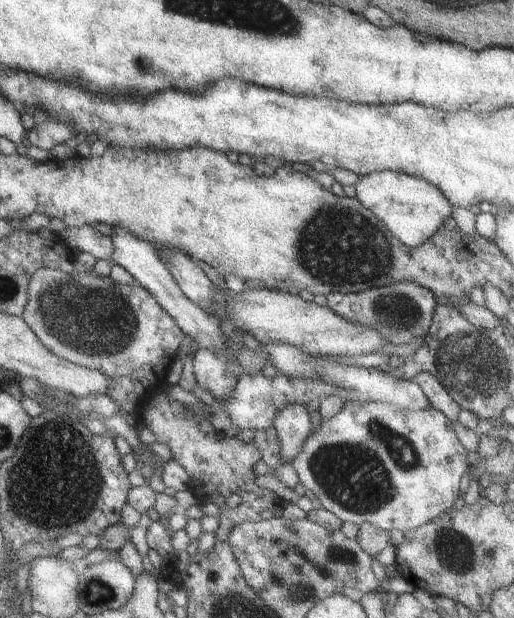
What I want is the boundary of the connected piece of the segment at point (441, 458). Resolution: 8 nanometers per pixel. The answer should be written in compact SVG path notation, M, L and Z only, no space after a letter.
M345 402L338 414L322 420L314 430L310 431L310 436L302 445L300 454L296 455L291 465L295 468L299 481L320 500L322 508L338 516L343 523L348 521L358 525L372 524L372 526L386 531L402 530L405 534L453 507L454 501L459 497L460 480L472 466L468 461L466 448L456 436L452 420L448 420L442 412L431 406L426 407L426 410L406 410L406 408L400 410L400 408L396 408L394 404L388 404L388 402Z

